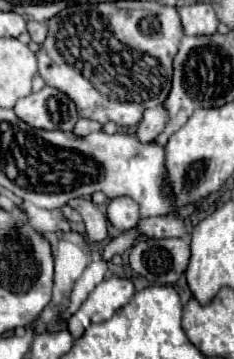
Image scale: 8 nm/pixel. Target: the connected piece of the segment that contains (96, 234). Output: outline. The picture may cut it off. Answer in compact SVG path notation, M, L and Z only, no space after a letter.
M71 199L67 205L83 215L89 243L101 243L107 237L107 217L97 209L97 205L93 205L89 199Z

